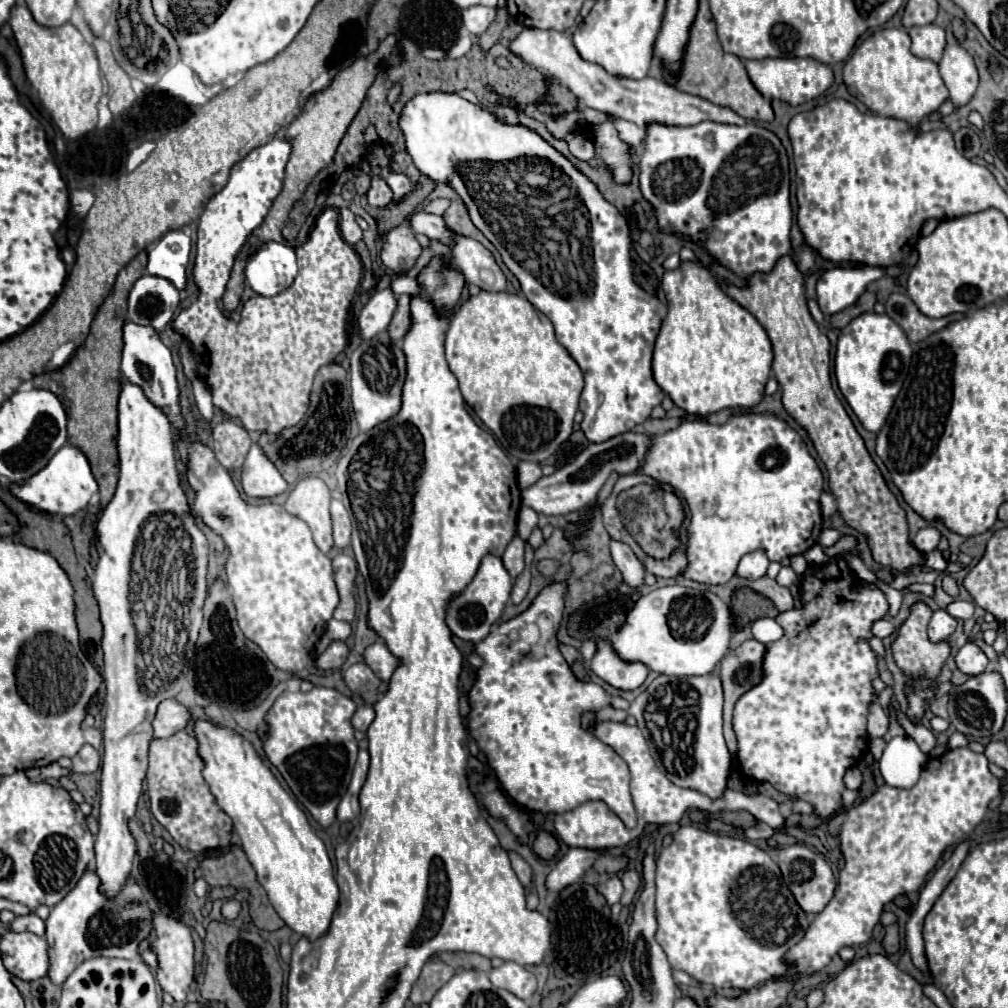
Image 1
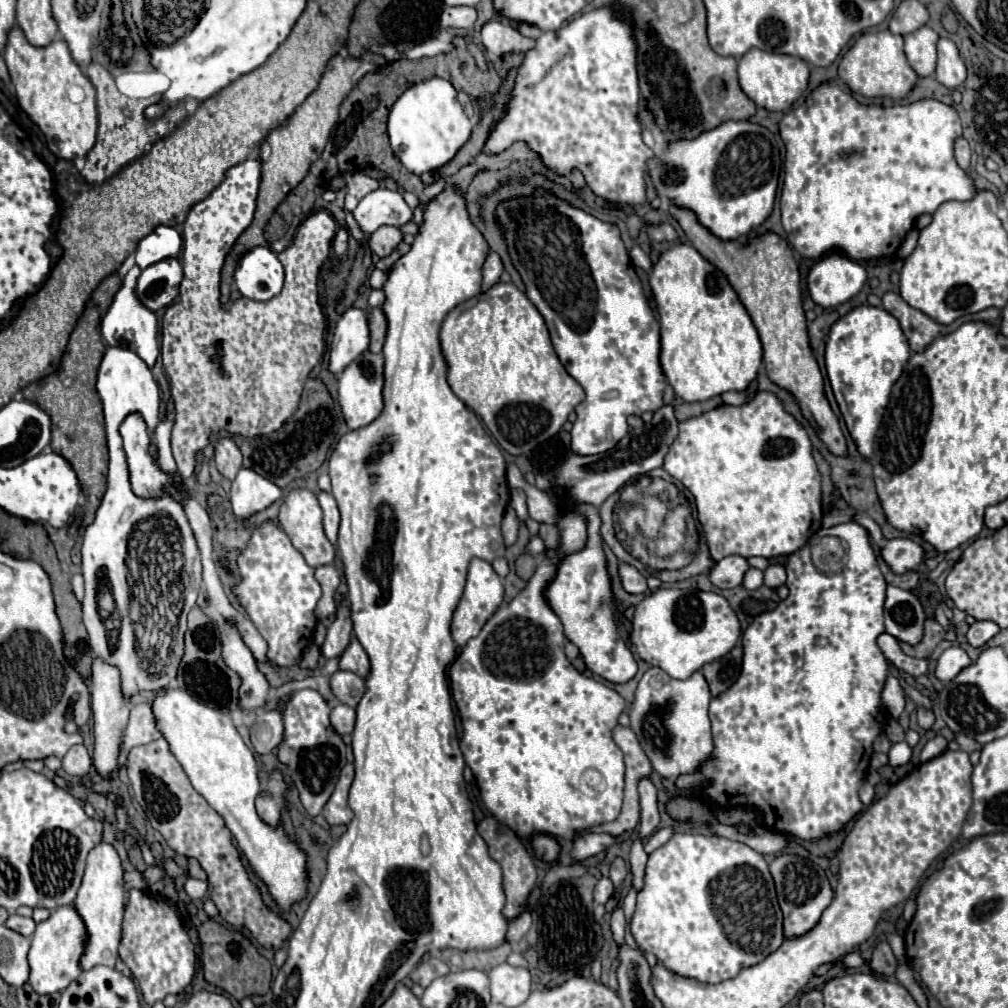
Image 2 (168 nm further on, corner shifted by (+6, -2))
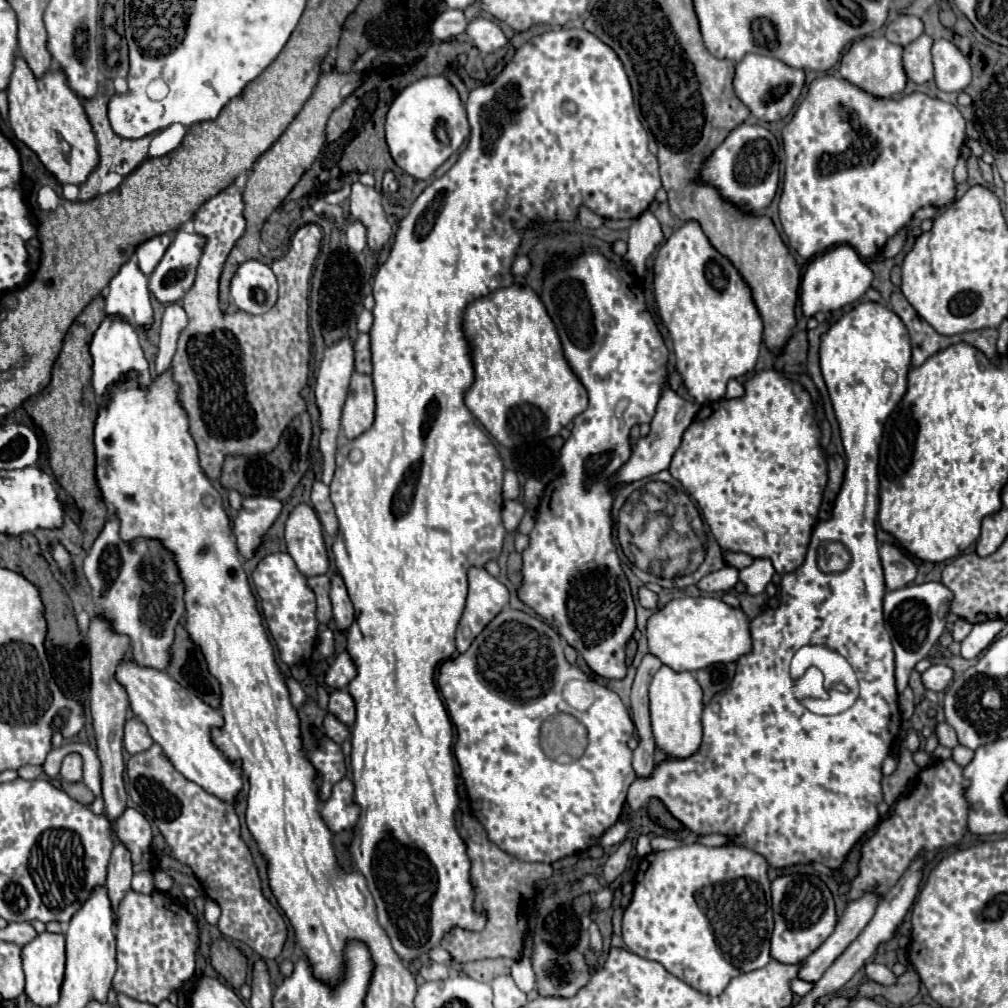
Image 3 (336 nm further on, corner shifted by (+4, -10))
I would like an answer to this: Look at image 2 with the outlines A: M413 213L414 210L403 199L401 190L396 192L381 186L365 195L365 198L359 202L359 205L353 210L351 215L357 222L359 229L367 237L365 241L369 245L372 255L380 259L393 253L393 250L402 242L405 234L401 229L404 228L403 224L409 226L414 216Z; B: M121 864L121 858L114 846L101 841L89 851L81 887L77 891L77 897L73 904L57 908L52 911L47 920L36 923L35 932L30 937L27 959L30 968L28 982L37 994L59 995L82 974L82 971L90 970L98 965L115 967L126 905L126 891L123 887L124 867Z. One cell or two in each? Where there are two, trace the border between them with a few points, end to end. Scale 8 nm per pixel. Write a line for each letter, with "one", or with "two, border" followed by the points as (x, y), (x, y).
A: two, border (401, 228), (383, 224), (367, 237)
B: two, border (72, 904), (83, 921), (86, 937), (79, 959), (82, 970)

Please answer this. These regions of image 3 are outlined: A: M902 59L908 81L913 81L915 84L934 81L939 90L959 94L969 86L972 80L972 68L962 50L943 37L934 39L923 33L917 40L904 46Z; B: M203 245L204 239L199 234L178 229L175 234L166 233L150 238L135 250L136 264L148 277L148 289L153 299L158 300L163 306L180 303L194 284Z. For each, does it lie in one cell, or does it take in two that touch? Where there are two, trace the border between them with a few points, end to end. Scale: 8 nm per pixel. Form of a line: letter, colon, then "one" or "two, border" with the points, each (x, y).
A: two, border (934, 39), (931, 47), (934, 80)
B: two, border (173, 234), (172, 242), (147, 276)

